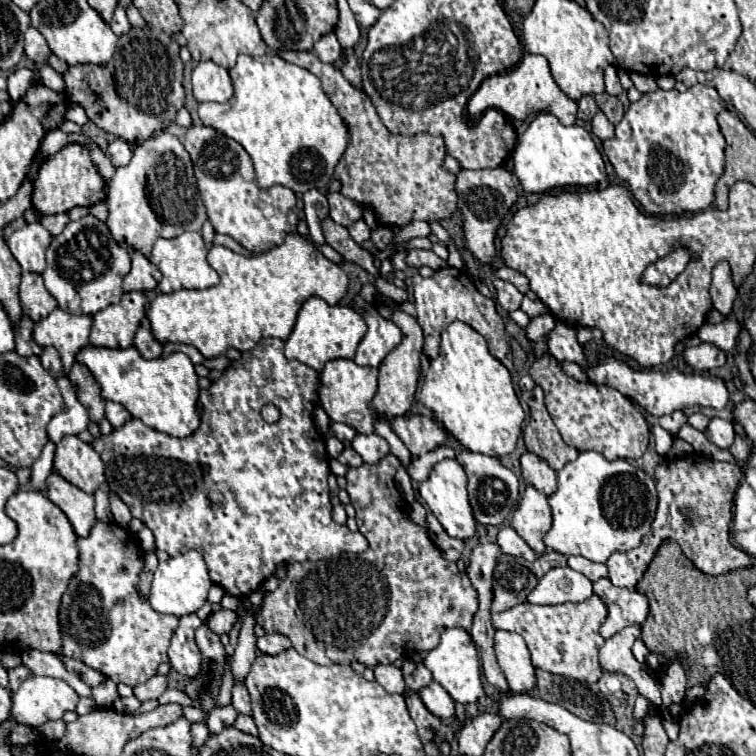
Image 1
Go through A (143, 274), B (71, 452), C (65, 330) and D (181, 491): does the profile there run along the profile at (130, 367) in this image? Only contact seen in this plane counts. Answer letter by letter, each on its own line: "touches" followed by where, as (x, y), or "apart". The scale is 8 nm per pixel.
A: apart
B: apart
C: touches (79, 350)
D: touches (170, 434)

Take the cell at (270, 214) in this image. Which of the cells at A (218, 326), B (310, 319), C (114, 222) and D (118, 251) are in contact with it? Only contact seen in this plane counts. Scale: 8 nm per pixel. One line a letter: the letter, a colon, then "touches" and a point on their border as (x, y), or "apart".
A: touches (276, 246)
B: apart
C: touches (198, 189)
D: apart

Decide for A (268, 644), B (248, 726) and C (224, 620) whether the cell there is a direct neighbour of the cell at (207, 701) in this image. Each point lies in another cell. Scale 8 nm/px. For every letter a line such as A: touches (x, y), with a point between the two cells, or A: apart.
A: apart
B: apart
C: touches (211, 629)

